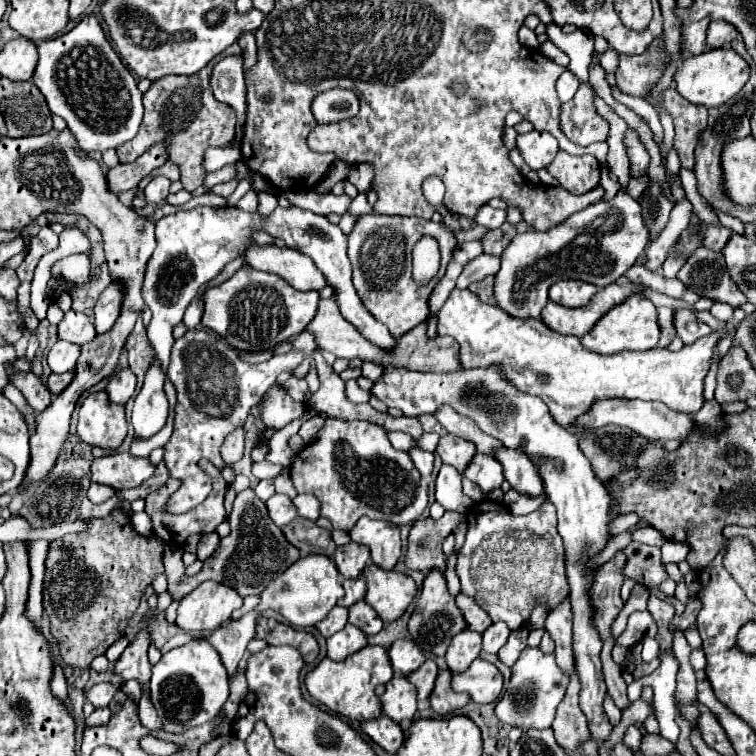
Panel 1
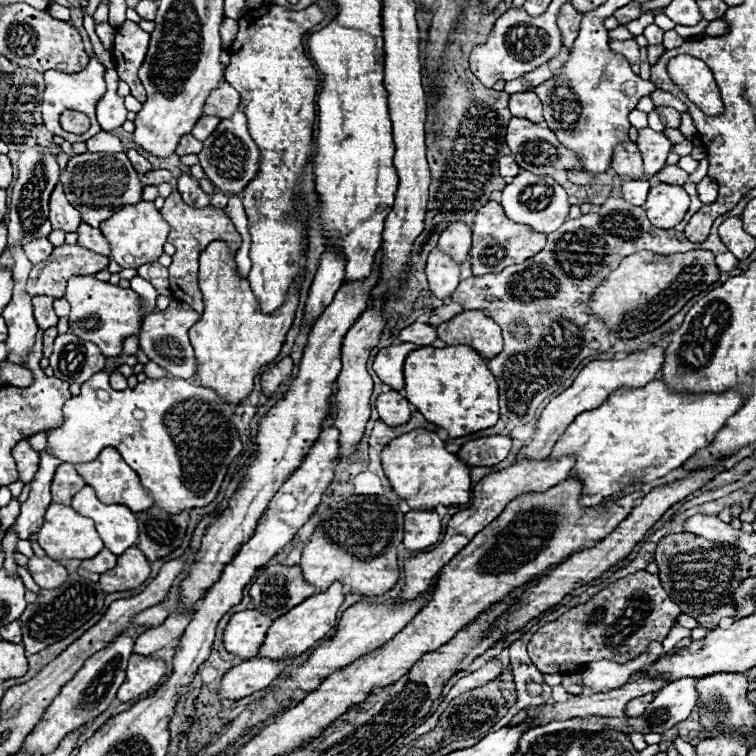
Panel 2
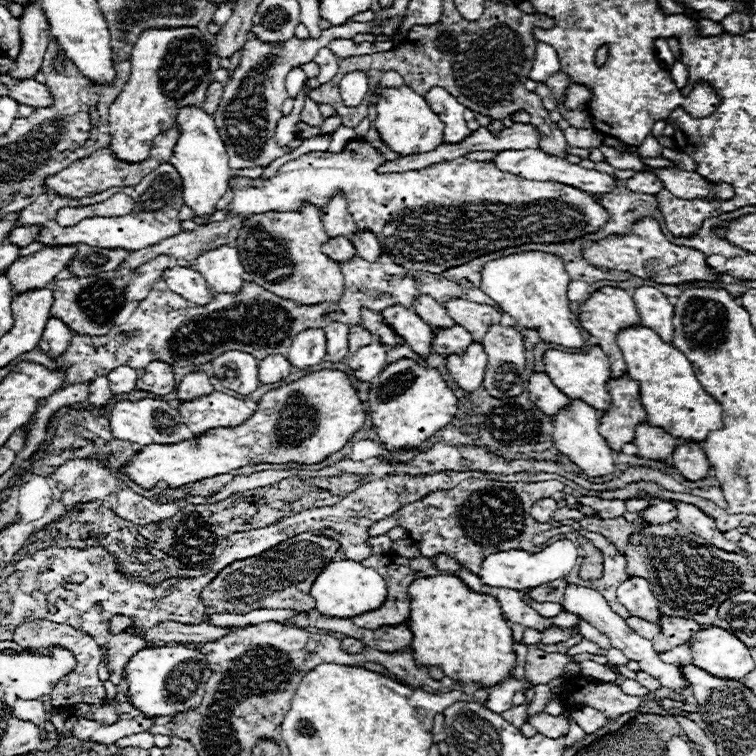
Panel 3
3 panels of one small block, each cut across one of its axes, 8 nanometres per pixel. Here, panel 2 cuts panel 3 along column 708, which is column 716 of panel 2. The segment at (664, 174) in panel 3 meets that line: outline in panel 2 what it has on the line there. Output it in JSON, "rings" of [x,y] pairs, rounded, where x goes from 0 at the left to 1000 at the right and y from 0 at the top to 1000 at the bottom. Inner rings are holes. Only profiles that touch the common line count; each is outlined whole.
{"rings":[[[934,233],[921,246],[923,246],[923,259],[926,259],[929,270],[939,270],[950,262],[950,241],[944,235]]]}

